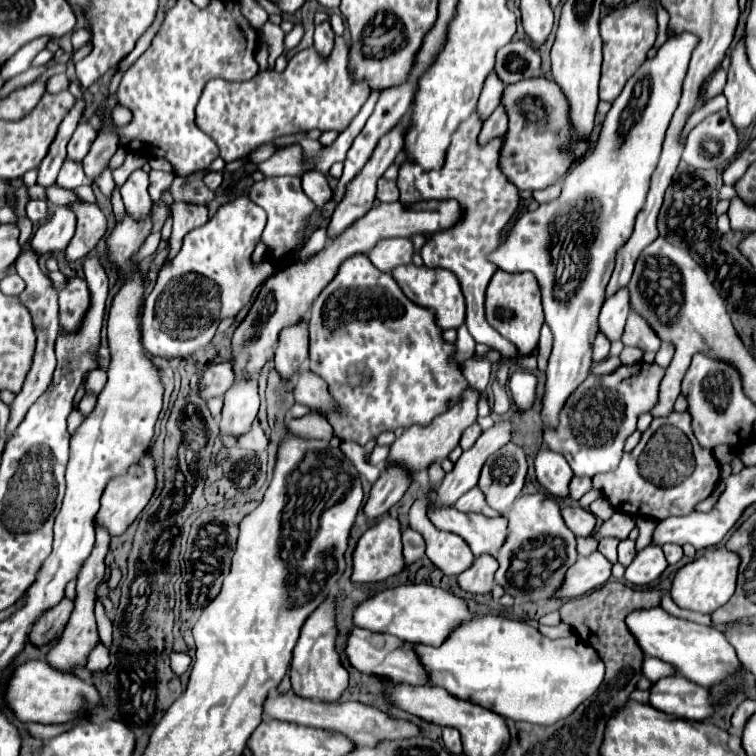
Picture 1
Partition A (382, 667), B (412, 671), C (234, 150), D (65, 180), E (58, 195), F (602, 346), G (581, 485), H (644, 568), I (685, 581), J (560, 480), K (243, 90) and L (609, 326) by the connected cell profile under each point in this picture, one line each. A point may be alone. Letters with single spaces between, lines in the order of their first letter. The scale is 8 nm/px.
A B
C K
D
E
F
G
H
I
J
L

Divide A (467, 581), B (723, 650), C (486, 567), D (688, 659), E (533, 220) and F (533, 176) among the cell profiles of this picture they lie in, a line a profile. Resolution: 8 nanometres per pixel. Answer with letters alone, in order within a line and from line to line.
A C
B D
E
F

